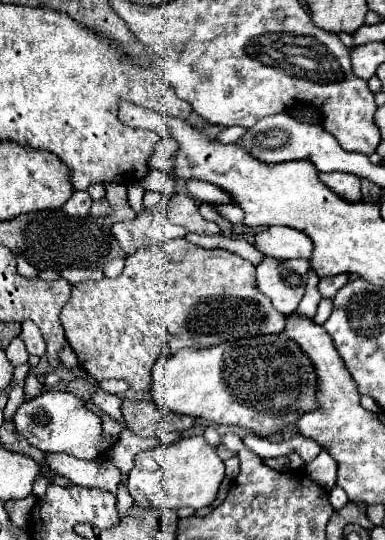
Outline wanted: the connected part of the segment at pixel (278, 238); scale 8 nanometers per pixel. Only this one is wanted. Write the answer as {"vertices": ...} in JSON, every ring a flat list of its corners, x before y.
{"vertices":[[270,226,264,232,258,232,254,236,254,246,270,256,270,258,278,258,278,260,290,260,290,258,310,258,312,254,312,240,294,230,294,228,284,228,284,226]]}

